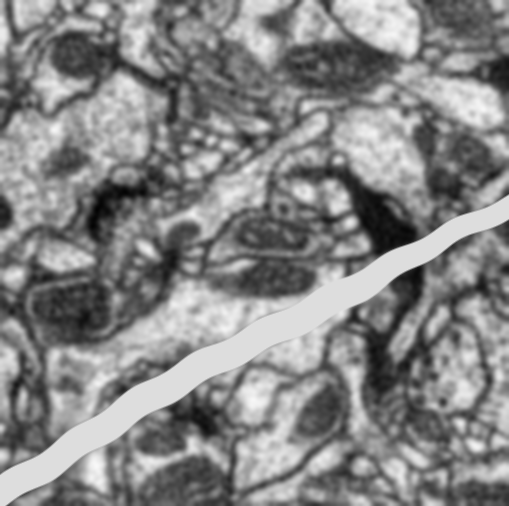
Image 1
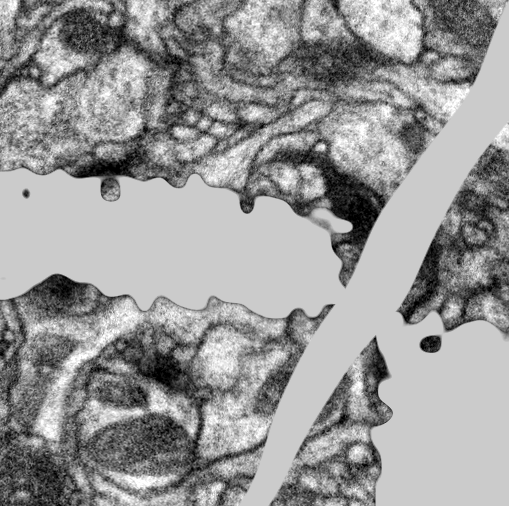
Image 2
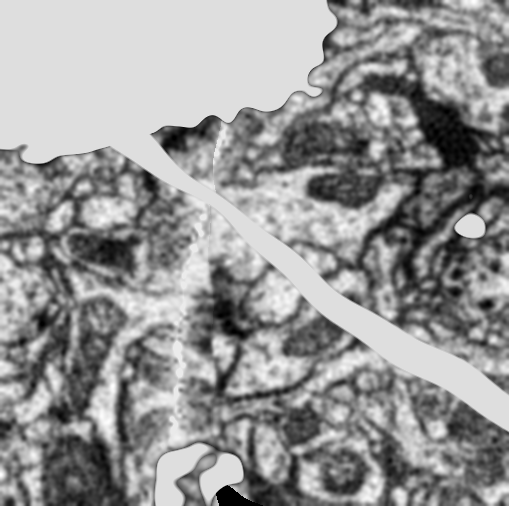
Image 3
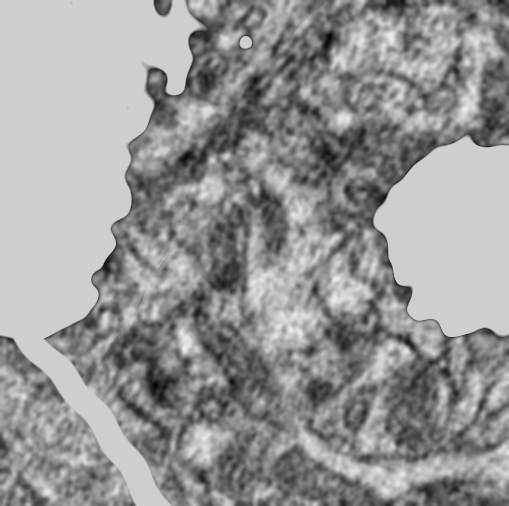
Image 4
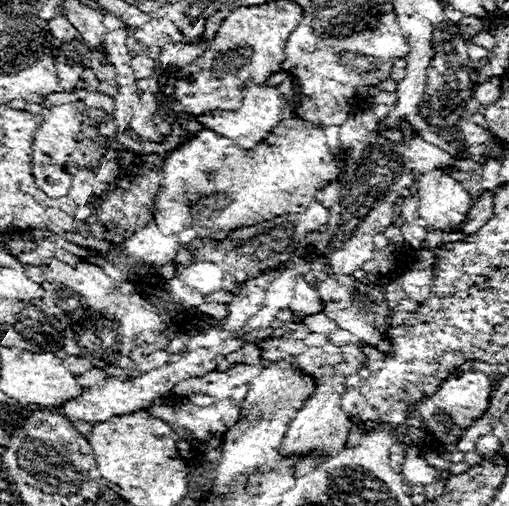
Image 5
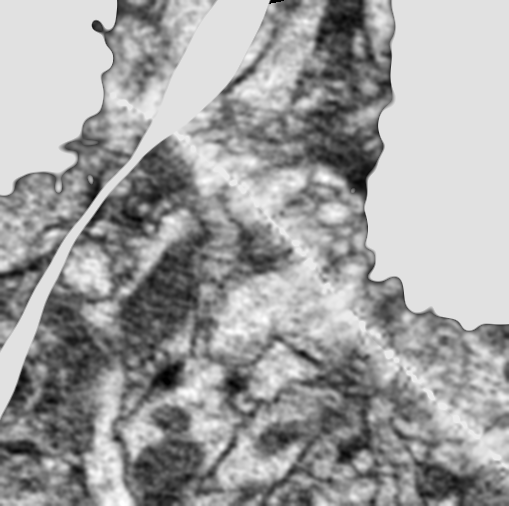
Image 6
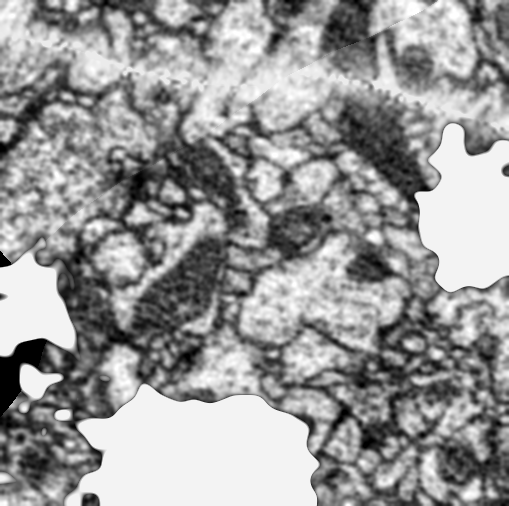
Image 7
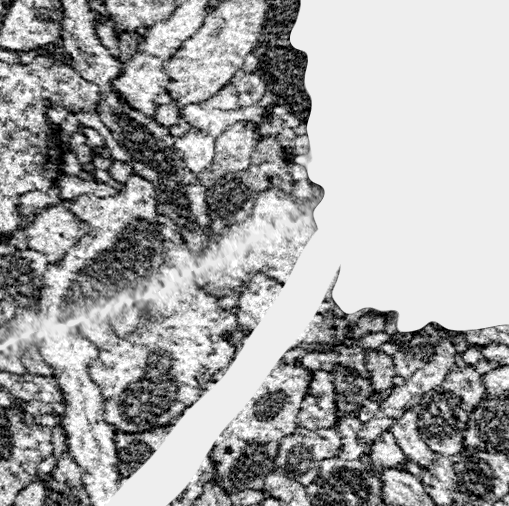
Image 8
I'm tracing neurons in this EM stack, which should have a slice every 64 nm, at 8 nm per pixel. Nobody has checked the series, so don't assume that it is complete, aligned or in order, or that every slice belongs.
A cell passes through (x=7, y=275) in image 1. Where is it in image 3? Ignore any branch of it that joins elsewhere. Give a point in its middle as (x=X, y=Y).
(x=64, y=217)

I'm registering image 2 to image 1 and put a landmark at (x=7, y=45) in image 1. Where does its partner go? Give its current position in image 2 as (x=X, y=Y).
(x=15, y=18)

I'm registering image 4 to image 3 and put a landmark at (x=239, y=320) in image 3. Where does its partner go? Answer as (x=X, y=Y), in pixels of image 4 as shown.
(x=362, y=334)

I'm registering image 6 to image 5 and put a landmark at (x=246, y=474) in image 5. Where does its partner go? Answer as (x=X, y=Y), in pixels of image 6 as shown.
(x=300, y=5)

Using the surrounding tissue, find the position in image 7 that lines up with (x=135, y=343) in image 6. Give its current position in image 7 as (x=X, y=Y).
(x=159, y=325)

